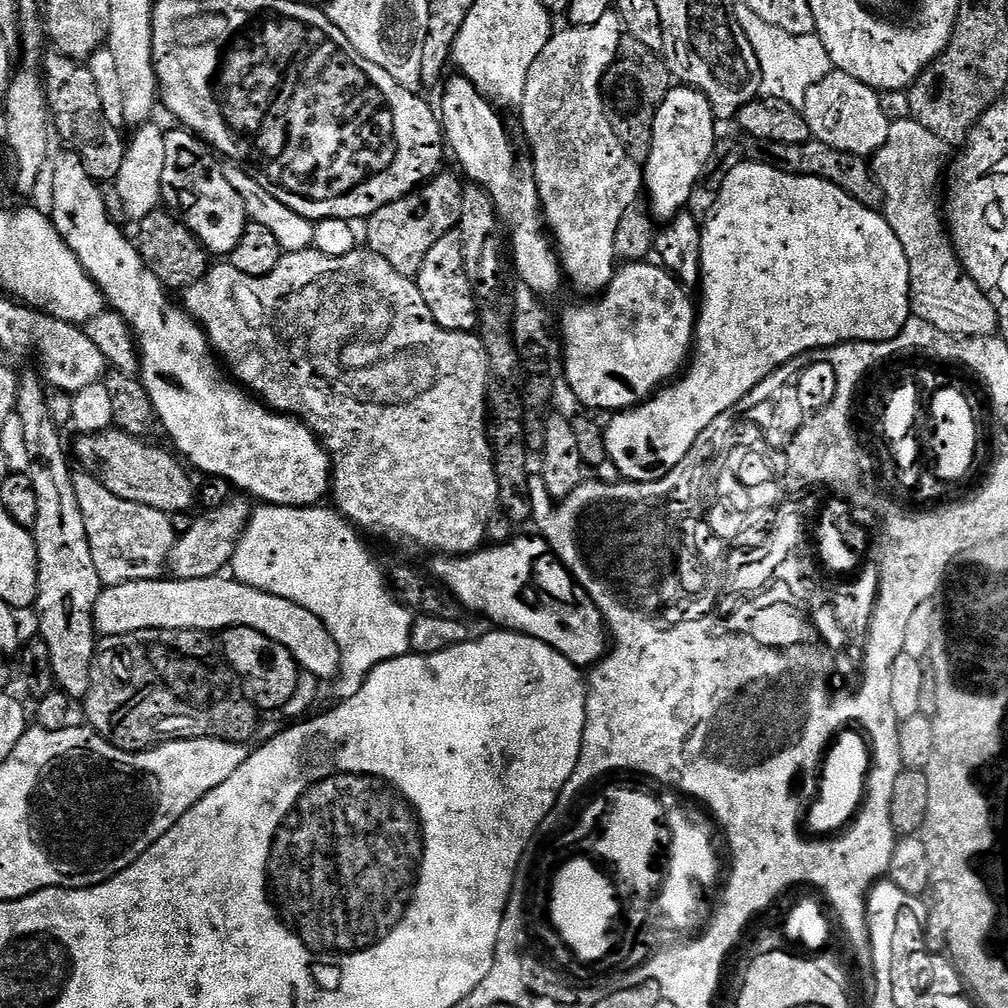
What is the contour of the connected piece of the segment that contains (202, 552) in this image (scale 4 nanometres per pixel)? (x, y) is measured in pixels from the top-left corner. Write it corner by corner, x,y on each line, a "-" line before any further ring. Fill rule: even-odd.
236,494
233,495
232,499
225,502
222,506
218,506
217,508
210,508
207,509
203,514
205,516
200,516
197,518
196,521
193,522
192,525
189,526
188,529
185,530
185,532
181,531
179,535
177,535
176,538
176,544
172,548
172,553
168,555
168,567
167,571
171,573
173,577
177,580
193,580
194,578
210,578
211,576
218,576
221,575
231,565
232,563
232,555
236,553
236,543
240,541
240,535
243,534
243,532
246,530
246,526
248,525
248,519
252,517
252,513
254,511
253,505
248,505
247,502
249,501
245,499
243,495

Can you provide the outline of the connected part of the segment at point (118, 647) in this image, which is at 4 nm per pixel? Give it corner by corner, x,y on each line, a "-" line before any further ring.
134,630
130,634
103,637
96,646
90,670
90,690
83,696
82,704
84,704
85,714
88,715
87,723
92,731
111,742
115,748
121,748
127,752
143,752
145,748
163,744
165,740
210,738
211,740
229,740
235,744
244,744
256,732
256,715
258,715
256,705
244,693
244,688
236,677
235,670
229,666
227,660
218,651
217,641
209,633
198,630

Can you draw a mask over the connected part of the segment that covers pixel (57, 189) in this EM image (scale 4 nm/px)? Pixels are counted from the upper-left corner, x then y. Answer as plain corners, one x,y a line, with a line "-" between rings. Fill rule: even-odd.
67,155
57,162
56,173
52,176
52,225
56,227
66,246
70,246
70,250
74,252
78,262
82,264
82,270
86,270
89,278
100,287
107,307
124,317
124,321
132,329
140,362
138,376
144,381
150,394
159,427
164,427
172,439
171,447
193,469
196,467
200,474
226,478
233,489
249,497
257,496
264,504
277,504
287,508
319,505
323,501
320,499
329,495
332,482
332,461
323,444
301,420
286,416
283,412
273,412
267,404
249,394
235,379
226,375
208,342
207,332
177,301
175,304
168,300
169,289
145,266
139,248
129,237
128,240
124,237
125,229
111,221
102,200
99,183
92,180
90,174
86,174
86,166
79,156

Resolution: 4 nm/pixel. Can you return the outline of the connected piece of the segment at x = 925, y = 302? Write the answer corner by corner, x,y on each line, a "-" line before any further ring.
894,120
889,123
886,142
871,157
870,167
884,191
882,215
887,218
894,234
898,234
902,250
906,250
912,283
912,315
955,337
991,336
998,328
996,311
988,295
968,277
968,271
960,264
960,257
956,255
956,248
952,245
952,237
946,227
946,216
942,211
942,185
950,168
948,155
948,144
942,142
942,138
930,134
930,130
926,130
926,126
922,126
917,120

